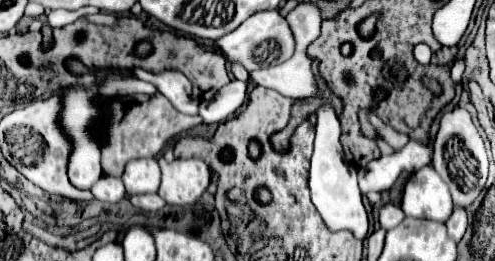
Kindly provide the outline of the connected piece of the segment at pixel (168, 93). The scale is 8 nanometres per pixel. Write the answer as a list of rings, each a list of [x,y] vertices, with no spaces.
[[[141,68],[132,69],[132,73],[141,80],[151,81],[157,89],[161,89],[161,93],[181,113],[189,113],[189,115],[197,113],[197,101],[191,95],[191,81],[183,73],[163,71],[163,73],[155,75],[155,73],[147,72]]]

